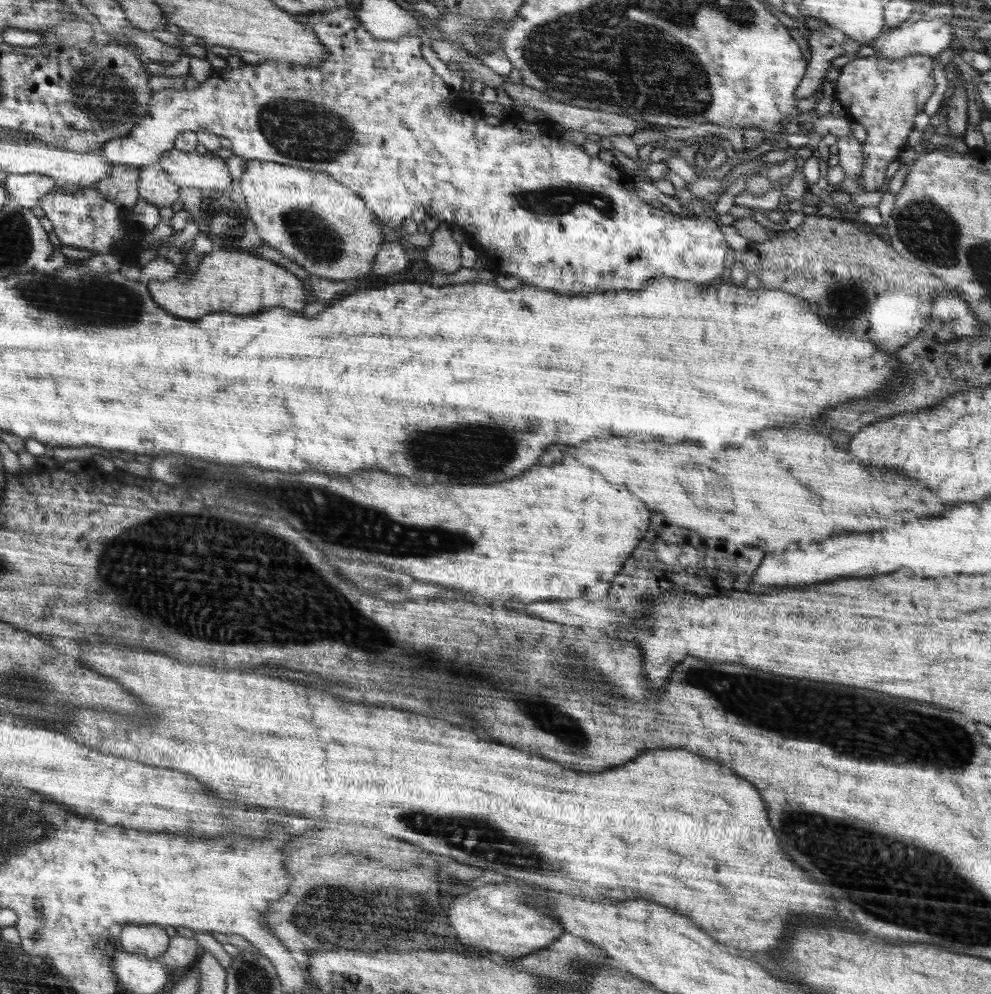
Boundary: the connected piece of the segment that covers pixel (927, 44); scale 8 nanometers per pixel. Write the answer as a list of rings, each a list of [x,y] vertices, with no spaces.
[[[925,18],[912,24],[903,23],[895,29],[880,33],[873,40],[873,48],[876,51],[876,57],[884,59],[898,60],[908,55],[924,54],[931,58],[938,56],[946,48],[950,48],[956,37],[954,30],[950,25],[950,19],[947,18]]]

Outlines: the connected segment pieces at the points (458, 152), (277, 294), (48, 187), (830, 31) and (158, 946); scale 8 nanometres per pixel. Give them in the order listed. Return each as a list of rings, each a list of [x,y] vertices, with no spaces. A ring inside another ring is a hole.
[[[344,4],[334,11],[311,10],[307,13],[297,13],[306,26],[309,26],[317,35],[318,42],[323,44],[328,56],[324,58],[324,64],[319,66],[300,66],[300,64],[288,63],[283,60],[263,58],[261,64],[251,66],[245,64],[242,68],[213,69],[213,75],[202,82],[196,90],[183,91],[166,88],[160,90],[150,98],[148,113],[142,122],[132,130],[130,135],[105,142],[99,150],[101,156],[109,162],[124,164],[130,167],[141,167],[158,163],[166,152],[174,149],[176,140],[183,133],[189,131],[196,134],[199,130],[208,131],[215,139],[228,138],[233,144],[233,154],[241,156],[246,161],[259,160],[277,162],[298,168],[313,170],[314,172],[326,172],[342,186],[348,186],[350,190],[360,195],[366,207],[377,215],[378,220],[386,221],[394,229],[401,230],[400,224],[404,218],[408,218],[418,206],[428,206],[434,198],[442,200],[444,196],[452,202],[464,202],[466,210],[482,210],[484,212],[484,236],[472,236],[472,242],[478,242],[484,250],[484,256],[490,264],[490,268],[520,278],[524,285],[532,285],[543,290],[551,290],[569,297],[584,296],[592,293],[613,293],[614,291],[635,291],[644,288],[648,282],[656,277],[675,278],[681,281],[690,281],[697,286],[710,284],[720,277],[723,269],[723,260],[726,260],[728,243],[724,239],[720,227],[711,218],[681,217],[680,215],[665,213],[659,206],[650,208],[644,200],[636,196],[632,190],[632,176],[620,168],[612,168],[610,164],[602,162],[600,157],[590,158],[580,145],[570,144],[570,141],[560,144],[560,138],[544,128],[544,123],[518,122],[517,124],[503,121],[499,126],[490,126],[484,120],[474,120],[470,114],[464,114],[464,106],[458,102],[458,93],[450,90],[443,82],[443,78],[434,73],[430,64],[423,58],[420,51],[421,40],[419,35],[401,36],[398,40],[380,40],[374,38],[365,26],[353,14],[353,10]]]
[[[212,251],[200,256],[194,278],[179,275],[170,281],[152,280],[146,284],[154,298],[158,298],[166,310],[172,310],[172,314],[178,314],[180,318],[202,318],[210,312],[252,314],[268,308],[302,312],[310,295],[306,282],[276,266],[274,262],[256,258],[252,254],[248,251]]]
[[[38,173],[8,174],[6,190],[11,199],[26,208],[37,206],[43,197],[54,191],[55,178]]]
[[[827,25],[810,31],[808,42],[811,46],[812,58],[808,64],[806,76],[794,94],[798,101],[816,94],[820,84],[824,82],[824,78],[831,68],[830,62],[834,58],[846,54],[855,56],[861,47],[861,42],[848,37],[841,30]]]
[[[126,924],[122,928],[120,946],[132,954],[144,955],[149,959],[157,959],[168,948],[168,934],[160,925]]]

